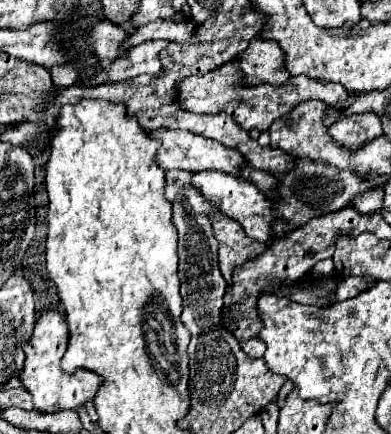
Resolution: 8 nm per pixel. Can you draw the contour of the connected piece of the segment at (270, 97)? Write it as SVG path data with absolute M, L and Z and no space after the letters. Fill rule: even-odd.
M236 61L224 63L222 67L202 75L202 77L188 77L188 79L180 81L180 85L176 85L176 101L180 103L182 109L188 109L190 113L196 113L196 115L226 113L236 123L240 123L246 131L250 131L250 129L268 131L270 123L274 123L276 119L282 119L288 111L292 111L292 107L304 103L308 99L318 99L318 101L324 101L326 105L336 105L338 101L344 101L350 97L348 91L344 91L344 87L340 87L338 83L320 83L316 79L308 79L306 75L290 77L288 83L284 83L280 87L272 87L272 85L244 87L242 83L238 83L240 77L242 77L242 73L240 73Z

